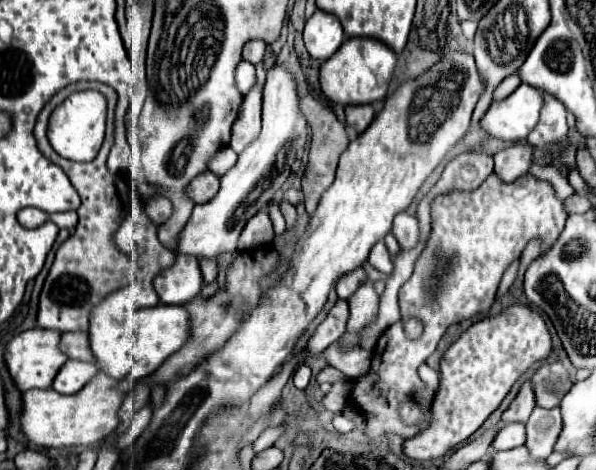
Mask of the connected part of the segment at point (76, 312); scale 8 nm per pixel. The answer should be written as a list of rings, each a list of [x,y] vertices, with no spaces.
[[[79,81],[75,91],[95,89],[107,97],[107,133],[105,143],[101,145],[97,157],[87,163],[75,165],[75,189],[81,197],[81,207],[77,209],[79,223],[75,227],[73,237],[69,237],[55,253],[55,261],[49,269],[45,285],[39,297],[39,311],[37,311],[37,325],[43,329],[55,331],[81,331],[81,325],[89,325],[91,309],[107,297],[107,293],[127,285],[127,259],[125,255],[113,245],[111,237],[119,227],[119,211],[115,211],[115,187],[113,175],[107,171],[107,155],[113,145],[113,109],[117,103],[115,91],[105,83],[91,83]]]

